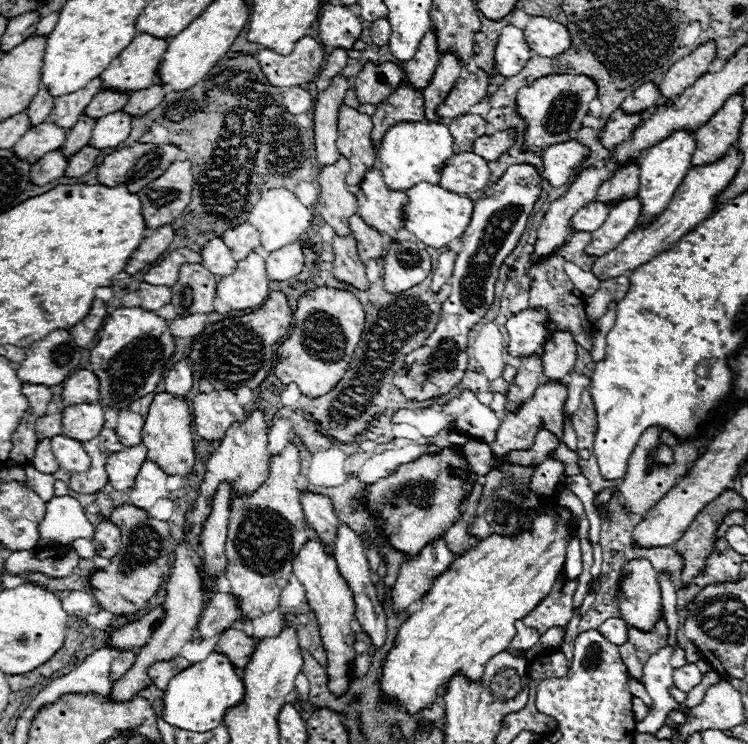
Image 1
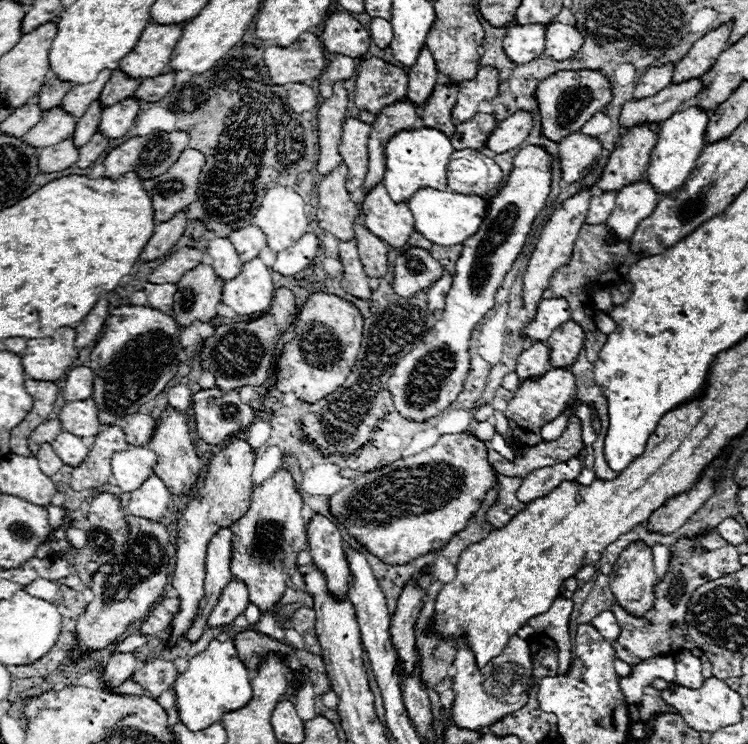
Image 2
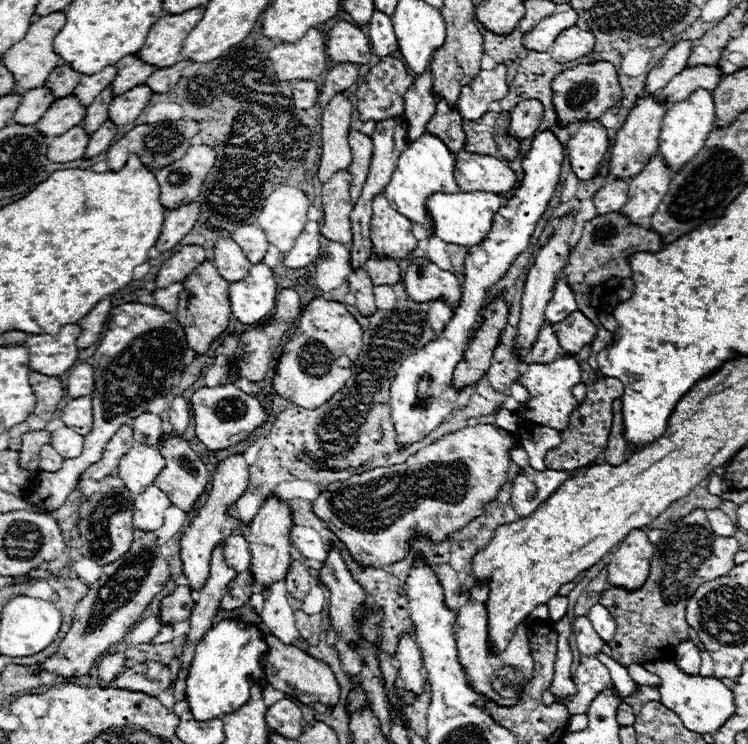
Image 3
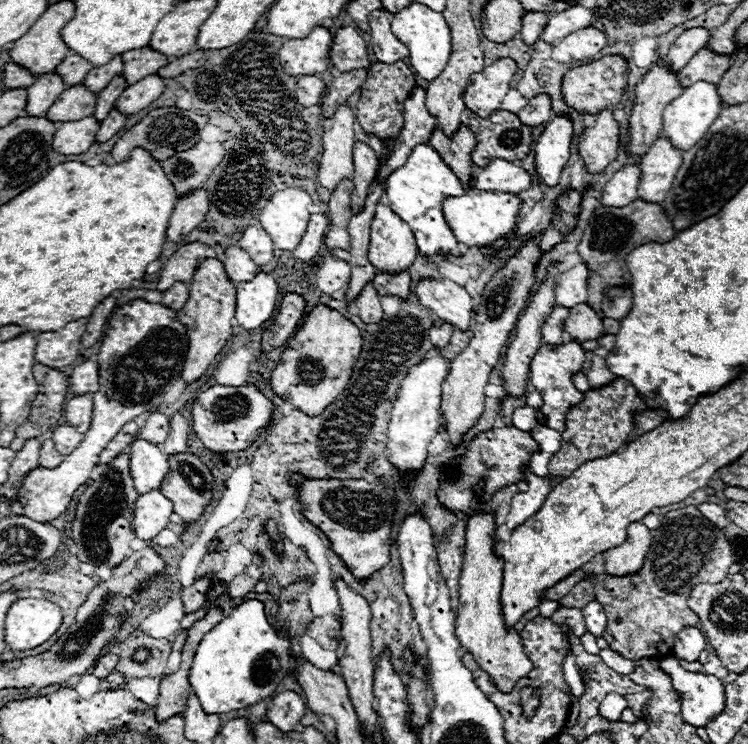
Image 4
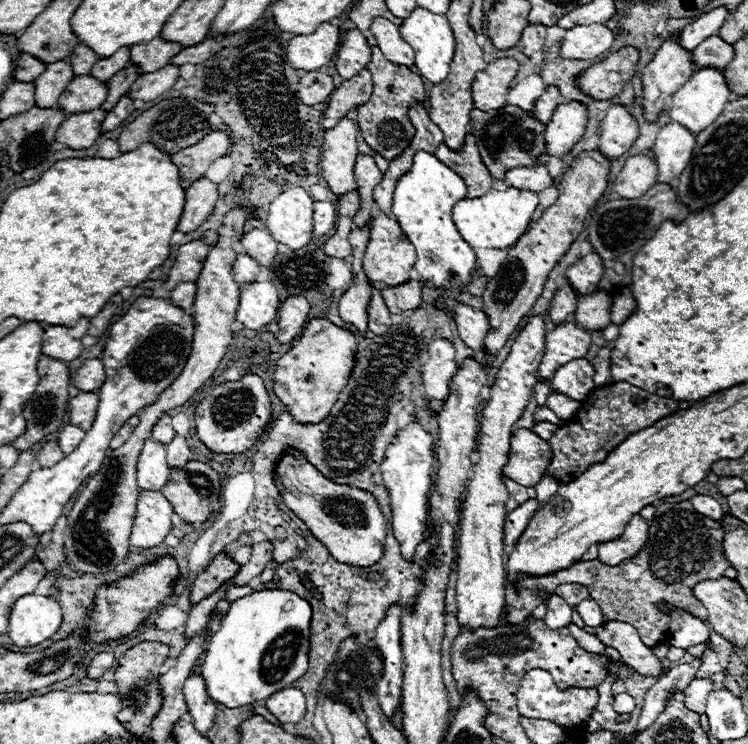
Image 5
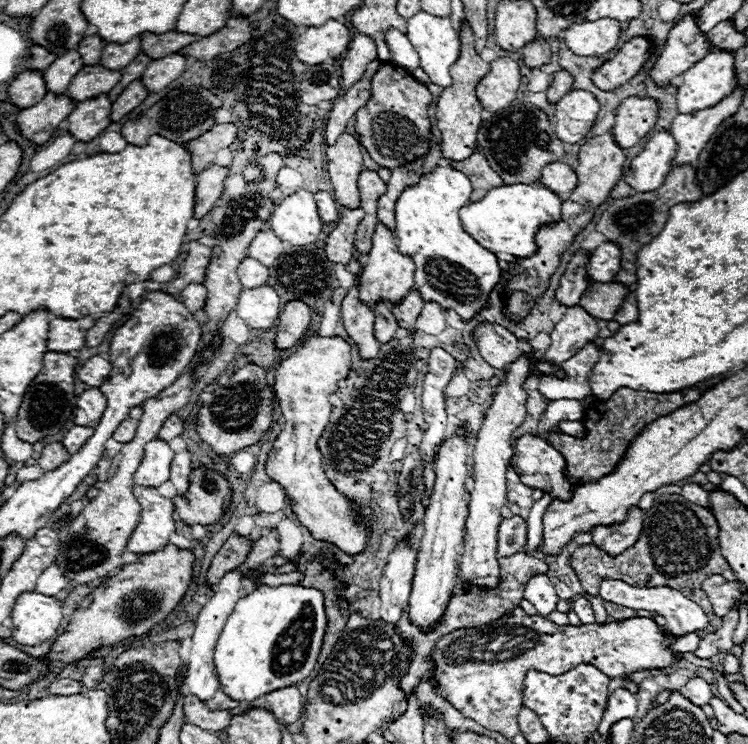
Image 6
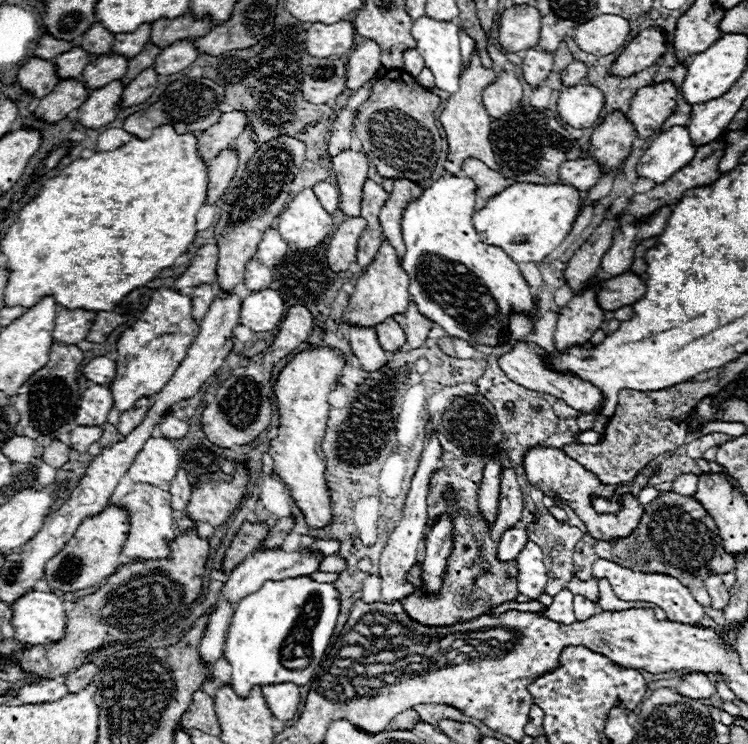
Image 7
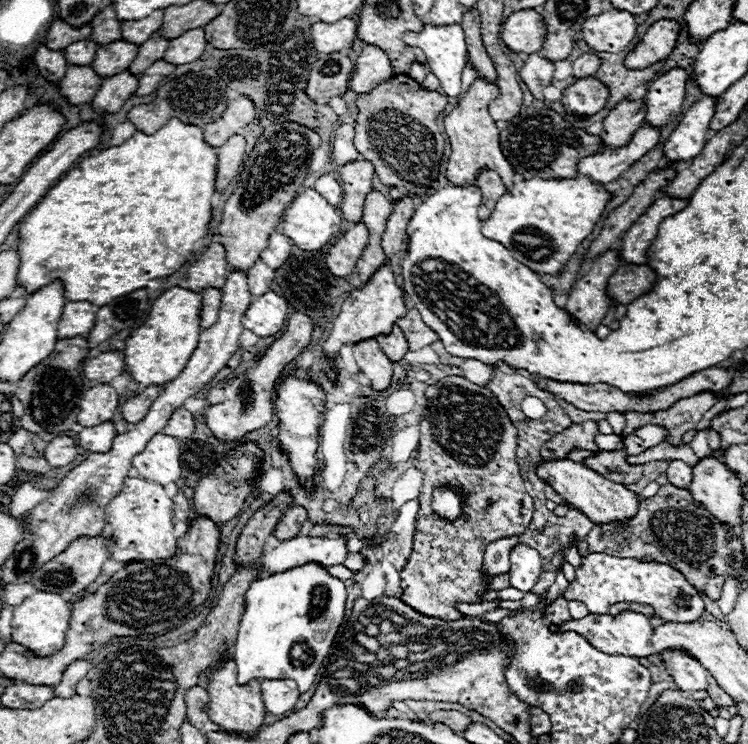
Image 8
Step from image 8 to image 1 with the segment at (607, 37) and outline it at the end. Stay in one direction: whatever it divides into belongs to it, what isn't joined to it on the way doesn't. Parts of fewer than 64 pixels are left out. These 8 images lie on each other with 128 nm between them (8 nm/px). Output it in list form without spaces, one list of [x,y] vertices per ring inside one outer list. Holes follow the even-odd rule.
[[[532,16],[524,28],[524,36],[528,38],[528,46],[532,46],[532,52],[544,58],[552,58],[570,46],[566,26],[544,16]]]

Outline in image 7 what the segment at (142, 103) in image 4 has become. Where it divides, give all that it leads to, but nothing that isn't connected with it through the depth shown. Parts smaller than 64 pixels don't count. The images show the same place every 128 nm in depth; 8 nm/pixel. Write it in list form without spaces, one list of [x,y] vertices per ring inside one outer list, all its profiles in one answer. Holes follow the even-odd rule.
[[[184,40],[162,50],[152,66],[160,76],[170,76],[188,68],[196,60],[196,56],[198,56],[198,50],[192,46],[192,42]]]

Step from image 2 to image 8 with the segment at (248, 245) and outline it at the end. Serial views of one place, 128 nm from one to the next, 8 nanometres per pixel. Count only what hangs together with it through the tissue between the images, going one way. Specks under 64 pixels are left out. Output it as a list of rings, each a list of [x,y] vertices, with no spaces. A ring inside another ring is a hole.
[[[272,232],[270,238],[268,238],[266,250],[260,254],[260,260],[266,262],[272,270],[276,270],[290,256],[290,248],[292,248],[292,240],[290,238],[286,238],[280,232]]]

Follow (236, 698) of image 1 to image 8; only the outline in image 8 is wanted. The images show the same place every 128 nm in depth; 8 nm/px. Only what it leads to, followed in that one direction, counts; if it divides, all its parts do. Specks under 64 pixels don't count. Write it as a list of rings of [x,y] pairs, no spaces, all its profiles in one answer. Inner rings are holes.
[[[316,564],[298,566],[274,576],[262,576],[254,580],[246,592],[246,608],[240,618],[238,638],[230,650],[230,656],[238,668],[238,684],[250,680],[294,680],[300,692],[312,688],[324,658],[330,652],[332,640],[344,620],[346,586],[342,580],[324,572]],[[294,644],[308,644],[314,652],[314,662],[308,668],[296,668],[290,664],[290,648]]]

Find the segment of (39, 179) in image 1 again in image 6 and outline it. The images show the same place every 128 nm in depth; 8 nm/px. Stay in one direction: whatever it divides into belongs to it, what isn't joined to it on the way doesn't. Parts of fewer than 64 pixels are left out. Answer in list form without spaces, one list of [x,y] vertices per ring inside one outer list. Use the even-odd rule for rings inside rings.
[[[106,94],[80,102],[68,116],[68,134],[72,134],[78,142],[94,140],[106,126],[110,126],[110,100]]]

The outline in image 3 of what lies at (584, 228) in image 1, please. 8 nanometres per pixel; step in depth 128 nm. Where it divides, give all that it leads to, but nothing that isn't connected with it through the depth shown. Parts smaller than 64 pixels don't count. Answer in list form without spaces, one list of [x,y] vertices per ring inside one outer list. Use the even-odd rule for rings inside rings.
[[[614,180],[608,186],[600,188],[592,200],[598,214],[610,214],[610,212],[618,212],[620,206],[624,206],[626,198],[628,198],[628,182]]]

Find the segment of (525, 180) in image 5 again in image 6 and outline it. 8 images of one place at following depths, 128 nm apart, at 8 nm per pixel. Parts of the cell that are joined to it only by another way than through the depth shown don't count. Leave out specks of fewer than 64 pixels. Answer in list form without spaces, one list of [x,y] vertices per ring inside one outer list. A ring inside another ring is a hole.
[[[552,162],[542,168],[540,174],[540,186],[550,188],[556,194],[568,194],[576,186],[576,174],[570,166],[562,162]]]

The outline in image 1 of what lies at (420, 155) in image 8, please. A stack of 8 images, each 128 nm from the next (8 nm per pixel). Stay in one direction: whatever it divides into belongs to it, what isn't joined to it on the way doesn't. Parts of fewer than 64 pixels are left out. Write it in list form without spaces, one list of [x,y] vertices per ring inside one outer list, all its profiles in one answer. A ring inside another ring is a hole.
[[[368,62],[356,80],[356,96],[360,104],[380,104],[396,90],[402,78],[404,72],[392,62],[384,64]]]

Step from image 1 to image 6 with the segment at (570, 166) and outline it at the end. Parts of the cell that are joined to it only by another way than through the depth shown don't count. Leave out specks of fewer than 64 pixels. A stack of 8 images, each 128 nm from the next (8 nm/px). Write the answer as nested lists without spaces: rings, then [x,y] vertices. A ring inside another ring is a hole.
[[[626,98],[616,108],[616,122],[612,126],[612,136],[620,148],[636,146],[656,124],[658,106],[650,98]]]

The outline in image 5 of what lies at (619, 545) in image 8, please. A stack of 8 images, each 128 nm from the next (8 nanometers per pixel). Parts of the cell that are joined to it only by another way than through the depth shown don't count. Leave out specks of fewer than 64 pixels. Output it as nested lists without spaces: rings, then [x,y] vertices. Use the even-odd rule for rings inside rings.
[[[688,500],[680,504],[662,502],[658,508],[658,516],[652,520],[652,524],[654,526],[648,532],[648,542],[638,552],[638,556],[618,566],[606,566],[598,560],[590,560],[590,562],[576,562],[574,566],[566,570],[560,570],[556,574],[542,576],[542,578],[522,576],[520,578],[522,588],[518,594],[514,592],[510,584],[506,584],[508,622],[516,624],[516,622],[528,620],[532,616],[532,610],[538,604],[544,604],[552,596],[556,586],[564,582],[584,584],[590,590],[590,598],[594,598],[598,606],[602,608],[606,616],[604,622],[616,620],[616,622],[626,622],[626,624],[636,626],[642,642],[650,648],[666,640],[662,636],[670,632],[668,630],[670,616],[660,614],[660,610],[656,608],[658,600],[664,600],[674,608],[682,608],[690,612],[692,616],[706,620],[708,612],[700,602],[696,602],[696,598],[692,596],[692,590],[694,590],[694,584],[702,580],[716,580],[724,576],[724,570],[728,568],[728,560],[722,550],[724,526],[712,518],[704,518],[700,512],[694,510],[694,506]]]

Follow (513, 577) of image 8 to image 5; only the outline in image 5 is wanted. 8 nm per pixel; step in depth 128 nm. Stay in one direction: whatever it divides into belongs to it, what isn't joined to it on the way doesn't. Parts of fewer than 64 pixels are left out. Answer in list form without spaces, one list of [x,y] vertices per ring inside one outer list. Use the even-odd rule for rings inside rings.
[[[544,474],[542,480],[540,480],[534,488],[536,488],[536,494],[538,494],[538,496],[536,496],[538,502],[544,504],[544,502],[548,502],[548,498],[550,498],[552,494],[556,494],[556,490],[558,490],[558,480],[552,478],[552,476],[548,476],[548,474]],[[552,596],[548,602],[548,612],[544,616],[544,622],[546,626],[552,626],[552,628],[566,628],[570,622],[572,622],[572,606],[566,604],[560,596]]]

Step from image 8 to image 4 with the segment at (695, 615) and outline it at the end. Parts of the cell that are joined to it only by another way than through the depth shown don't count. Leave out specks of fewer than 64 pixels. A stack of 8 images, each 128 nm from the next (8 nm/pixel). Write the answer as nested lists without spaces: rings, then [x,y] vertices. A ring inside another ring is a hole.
[[[684,628],[674,638],[674,656],[678,660],[696,662],[704,648],[706,648],[706,636],[698,628]]]

